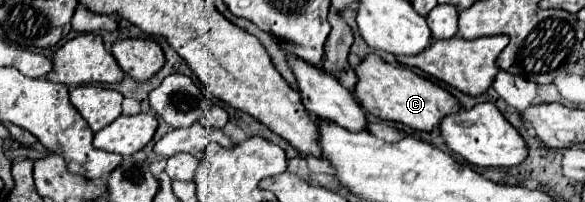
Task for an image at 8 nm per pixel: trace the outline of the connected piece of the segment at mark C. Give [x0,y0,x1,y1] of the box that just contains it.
[355,54,461,132]

